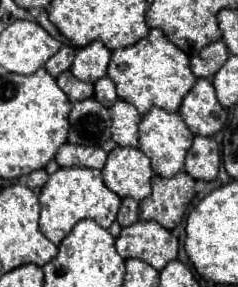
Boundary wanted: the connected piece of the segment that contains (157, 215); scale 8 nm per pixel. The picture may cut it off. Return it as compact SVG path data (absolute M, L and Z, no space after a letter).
M184 170L172 178L154 176L152 194L140 202L140 220L154 220L172 230L184 218L188 204L195 197L195 180Z

